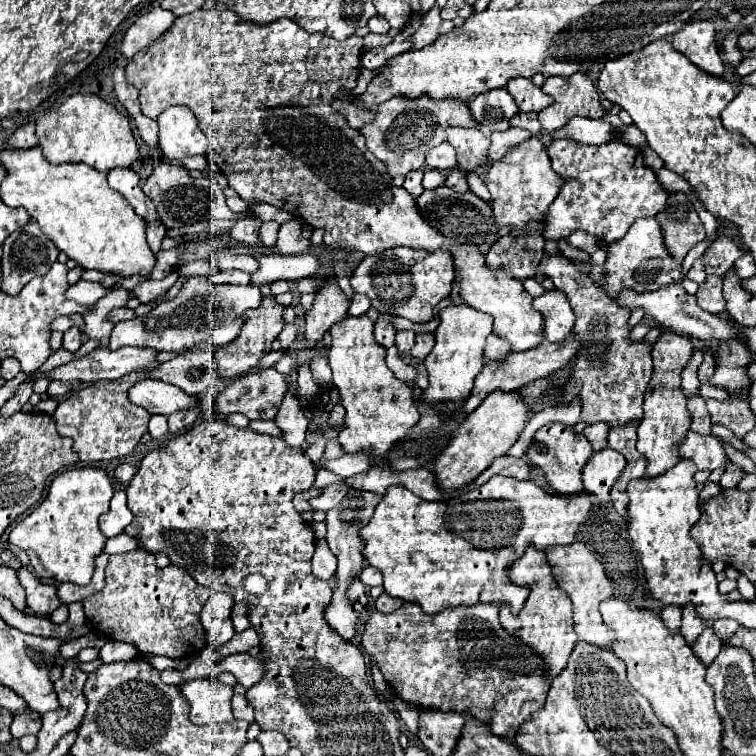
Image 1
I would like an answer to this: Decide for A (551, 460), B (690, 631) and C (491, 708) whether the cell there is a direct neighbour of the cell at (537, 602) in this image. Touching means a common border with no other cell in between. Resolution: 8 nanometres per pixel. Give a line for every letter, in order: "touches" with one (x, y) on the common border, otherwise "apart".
A: apart
B: apart
C: touches (522, 643)

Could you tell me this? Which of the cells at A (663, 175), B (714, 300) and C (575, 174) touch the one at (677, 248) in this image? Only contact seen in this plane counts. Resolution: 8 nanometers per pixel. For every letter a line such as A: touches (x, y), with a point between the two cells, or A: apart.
A: touches (678, 191)
B: apart
C: touches (661, 209)

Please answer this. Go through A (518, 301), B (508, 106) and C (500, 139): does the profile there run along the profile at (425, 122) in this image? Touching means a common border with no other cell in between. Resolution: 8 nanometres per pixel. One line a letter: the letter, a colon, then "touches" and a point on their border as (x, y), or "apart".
A: touches (375, 155)
B: touches (470, 113)
C: apart

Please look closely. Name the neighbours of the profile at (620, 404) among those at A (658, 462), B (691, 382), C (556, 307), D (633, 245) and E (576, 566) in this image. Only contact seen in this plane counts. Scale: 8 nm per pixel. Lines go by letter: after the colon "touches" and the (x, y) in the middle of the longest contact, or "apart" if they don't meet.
A: touches (647, 383)
B: apart
C: touches (570, 305)
D: touches (607, 294)
E: apart

